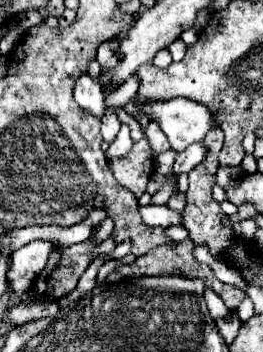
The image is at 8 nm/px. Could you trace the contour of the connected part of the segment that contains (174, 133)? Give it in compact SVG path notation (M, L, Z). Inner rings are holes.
M171 99L143 107L171 143L173 151L183 151L189 143L203 141L205 133L217 125L215 113L189 99Z

